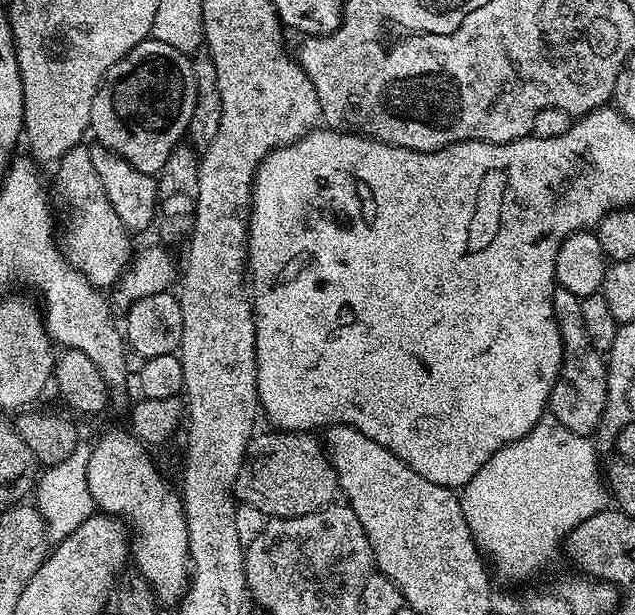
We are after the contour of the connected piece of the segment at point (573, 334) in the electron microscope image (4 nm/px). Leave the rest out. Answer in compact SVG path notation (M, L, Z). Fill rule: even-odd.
M560 287L553 290L553 311L555 323L559 327L559 335L565 359L561 367L561 376L558 377L555 387L549 396L547 406L552 420L558 421L576 433L593 435L598 429L604 405L607 403L607 377L606 362L602 354L598 353L585 337L583 327L583 311L581 298L571 295L571 291Z

